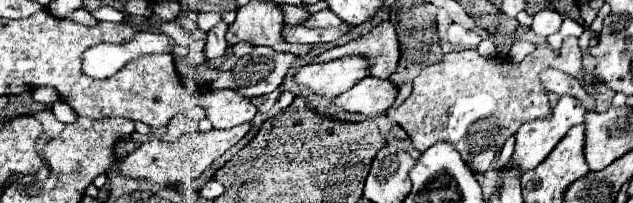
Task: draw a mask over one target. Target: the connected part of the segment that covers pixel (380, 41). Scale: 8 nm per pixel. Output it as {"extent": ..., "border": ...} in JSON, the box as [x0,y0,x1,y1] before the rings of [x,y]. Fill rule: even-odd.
{"extent":[315,21,399,79],"border":[[[389,21],[377,25],[371,33],[357,41],[349,41],[341,47],[329,49],[323,55],[315,57],[315,61],[331,61],[343,55],[361,53],[371,61],[371,75],[377,79],[387,79],[397,71],[399,65],[399,39],[395,27]]]}

